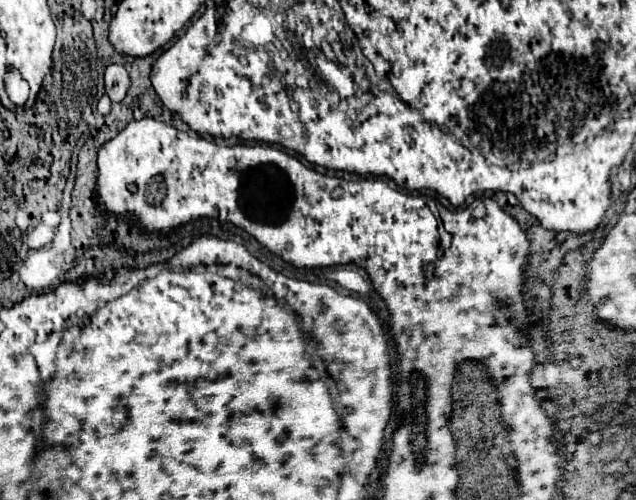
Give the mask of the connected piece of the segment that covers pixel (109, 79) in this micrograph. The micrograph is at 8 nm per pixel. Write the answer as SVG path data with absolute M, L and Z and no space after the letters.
M109 65L105 69L105 91L111 101L121 101L126 96L131 81L123 65Z

